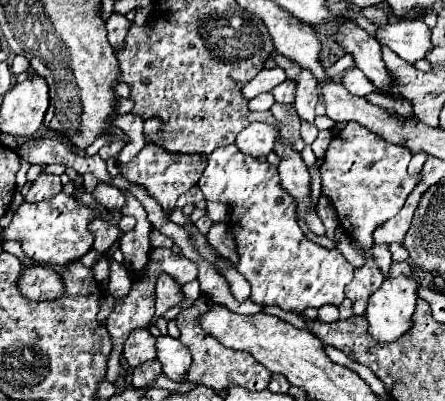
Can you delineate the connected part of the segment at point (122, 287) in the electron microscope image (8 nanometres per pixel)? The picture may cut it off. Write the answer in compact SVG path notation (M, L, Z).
M112 257L107 259L111 263L110 281L107 287L107 293L117 301L126 297L132 286L132 279L126 268L115 261Z

